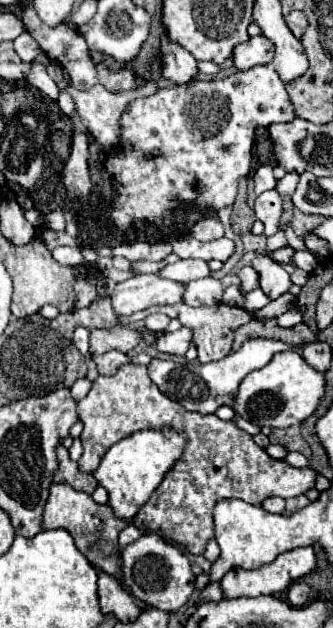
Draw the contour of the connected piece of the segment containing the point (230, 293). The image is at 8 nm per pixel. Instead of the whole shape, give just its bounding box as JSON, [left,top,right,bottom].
[222,285,244,307]

